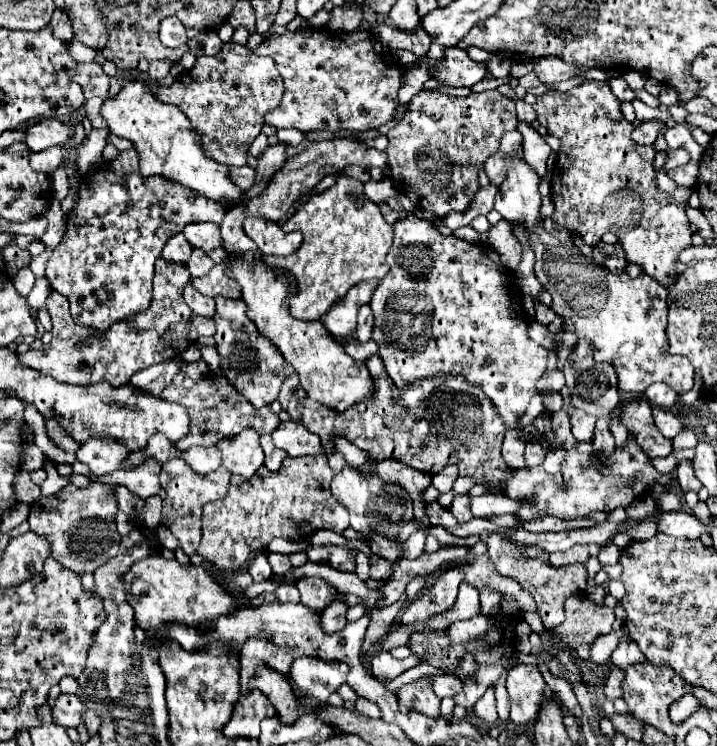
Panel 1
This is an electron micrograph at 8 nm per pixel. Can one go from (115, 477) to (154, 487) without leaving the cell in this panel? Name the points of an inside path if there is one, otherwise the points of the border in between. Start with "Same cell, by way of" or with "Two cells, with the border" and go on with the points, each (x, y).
Same cell, by way of (146, 479)

